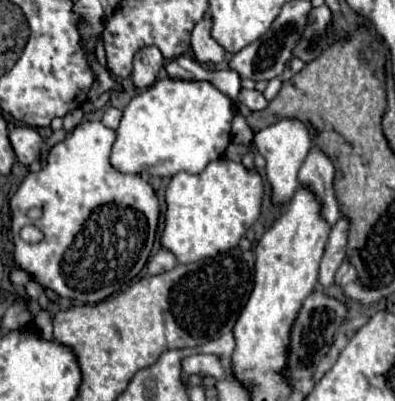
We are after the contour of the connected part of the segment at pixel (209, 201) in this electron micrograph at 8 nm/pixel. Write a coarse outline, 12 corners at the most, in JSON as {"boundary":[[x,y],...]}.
{"boundary":[[217,159],[167,185],[163,247],[193,263],[259,219],[263,179]]}

